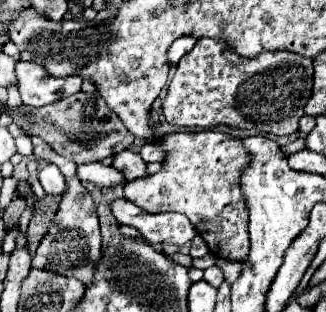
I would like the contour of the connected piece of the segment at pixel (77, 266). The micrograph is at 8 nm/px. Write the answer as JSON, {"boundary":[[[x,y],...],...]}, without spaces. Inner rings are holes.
{"boundary":[[[32,136],[30,140],[34,144],[34,156],[56,164],[68,180],[68,192],[64,194],[64,198],[60,202],[58,214],[56,214],[56,220],[52,222],[50,232],[44,236],[44,242],[40,242],[40,248],[38,248],[36,256],[32,258],[32,268],[42,268],[42,270],[50,270],[50,272],[56,272],[62,276],[78,278],[86,284],[88,276],[92,276],[92,260],[96,260],[96,256],[100,256],[100,246],[102,246],[96,204],[94,204],[90,192],[78,180],[78,174],[76,174],[78,166],[72,160],[54,152],[40,136]]]}

